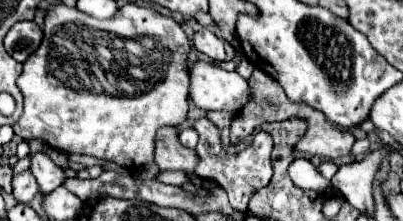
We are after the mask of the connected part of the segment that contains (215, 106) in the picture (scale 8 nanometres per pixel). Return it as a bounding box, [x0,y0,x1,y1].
[190,61,248,113]

